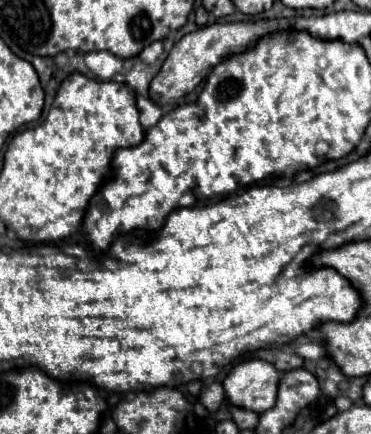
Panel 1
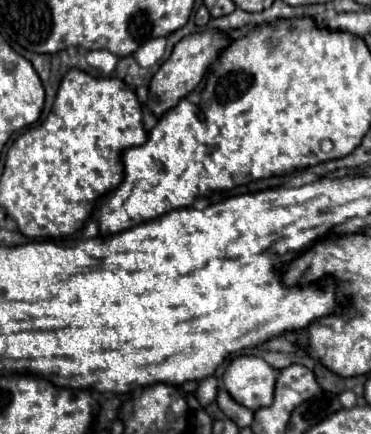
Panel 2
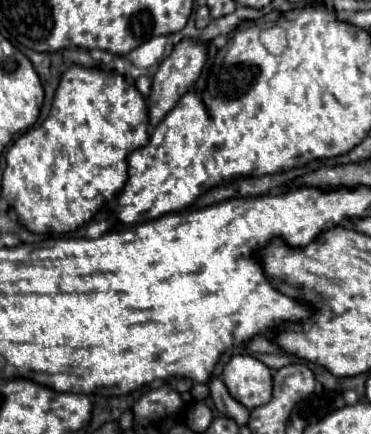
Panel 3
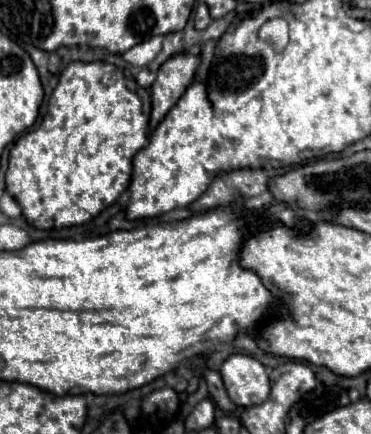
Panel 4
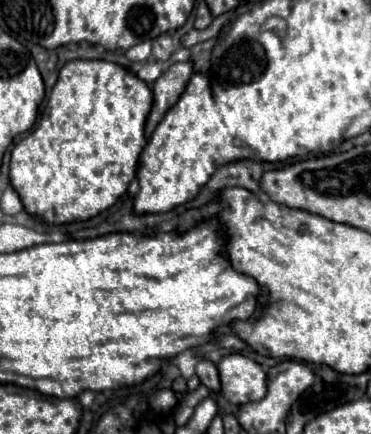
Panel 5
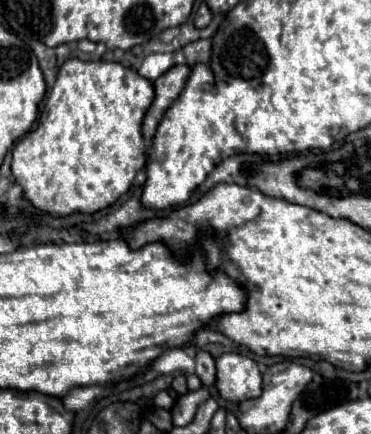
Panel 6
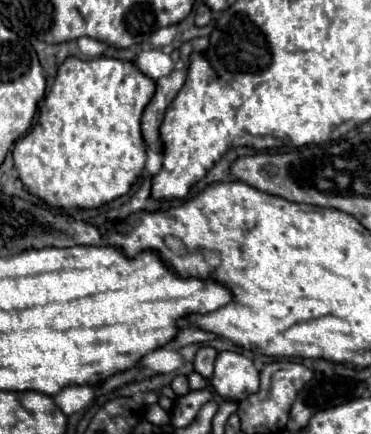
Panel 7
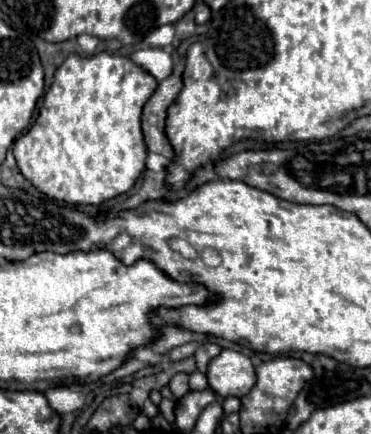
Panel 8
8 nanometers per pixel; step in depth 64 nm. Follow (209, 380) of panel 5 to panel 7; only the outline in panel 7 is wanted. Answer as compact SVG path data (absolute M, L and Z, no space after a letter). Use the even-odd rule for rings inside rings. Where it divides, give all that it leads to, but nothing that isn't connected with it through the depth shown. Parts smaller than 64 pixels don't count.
M202 346L202 348L196 352L196 358L194 358L194 370L196 370L198 374L202 374L204 378L210 378L216 356L218 356L218 350L216 350L216 348L212 348L212 346Z

